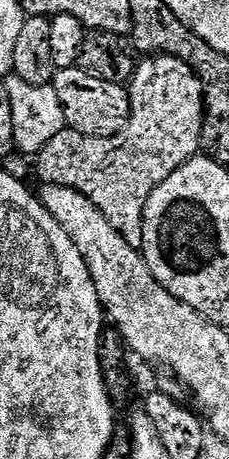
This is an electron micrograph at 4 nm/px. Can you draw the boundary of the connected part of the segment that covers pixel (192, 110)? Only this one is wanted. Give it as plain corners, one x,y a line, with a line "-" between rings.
150,55
137,62
133,77
128,82
130,90
130,118
119,133
98,137
63,127
45,143
34,159
34,173
45,185
68,186
84,194
132,246
139,246
143,239
144,207
148,195
168,175
172,174
202,149
202,118
206,111
202,81
194,68
178,57

